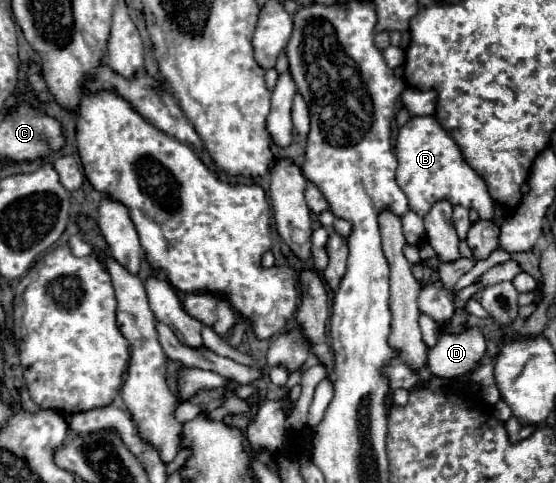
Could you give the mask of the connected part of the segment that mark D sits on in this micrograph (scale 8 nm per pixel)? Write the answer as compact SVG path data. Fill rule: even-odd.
M467 325L463 333L447 333L439 329L437 343L429 349L427 365L435 377L459 379L481 363L485 351L485 337L475 325Z

